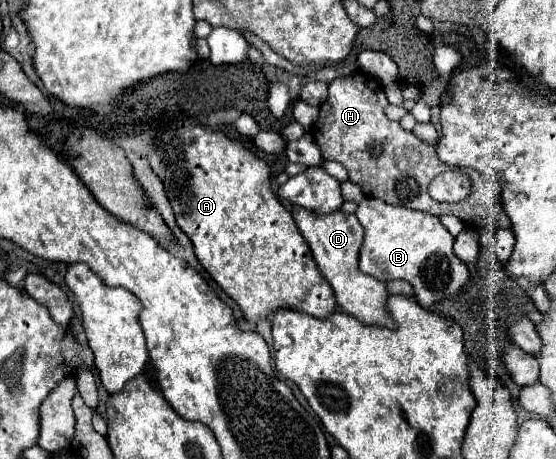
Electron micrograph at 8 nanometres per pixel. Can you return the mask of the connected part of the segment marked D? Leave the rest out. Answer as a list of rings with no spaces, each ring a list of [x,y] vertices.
[[[291,207],[291,213],[301,235],[311,247],[311,253],[319,265],[319,271],[335,291],[337,307],[353,315],[355,319],[359,319],[363,325],[375,323],[375,325],[391,327],[391,319],[387,317],[387,311],[385,311],[385,303],[389,297],[389,293],[385,291],[385,283],[361,273],[357,265],[355,255],[359,253],[363,243],[363,227],[357,221],[357,217],[345,215],[341,209],[333,211],[331,215],[319,215],[315,211],[307,211],[305,207]]]

